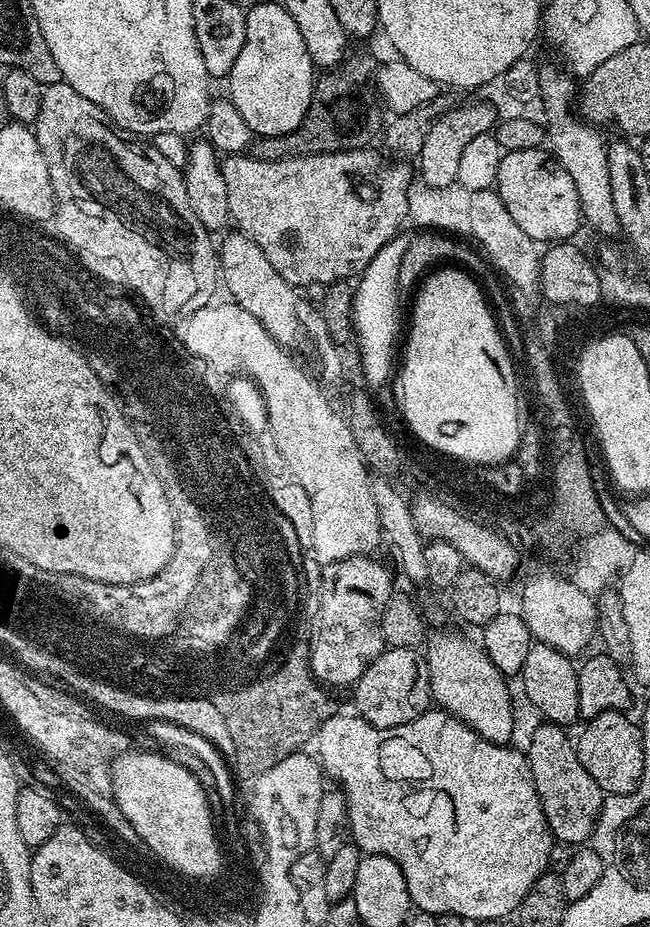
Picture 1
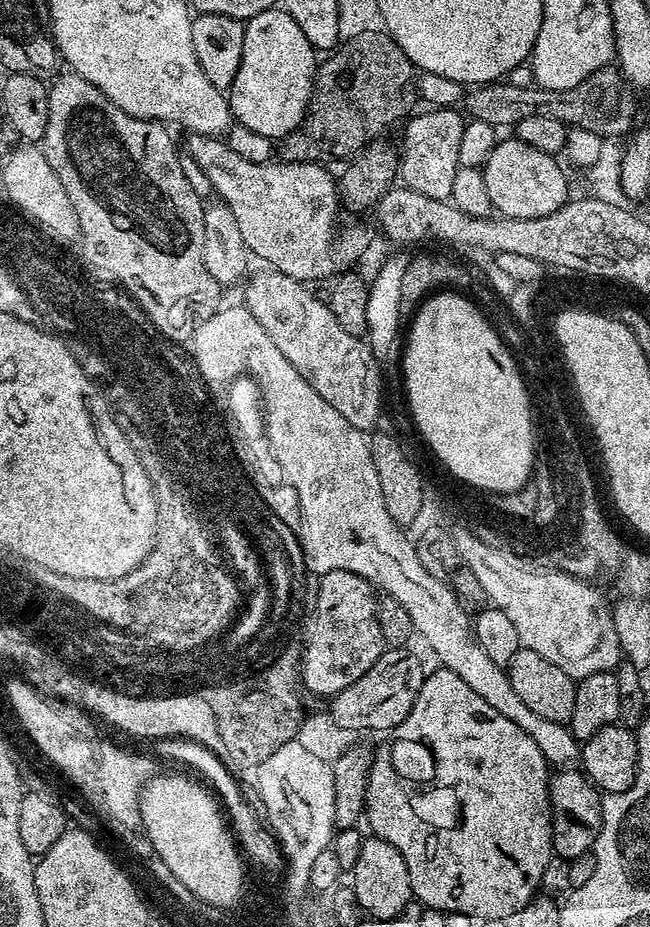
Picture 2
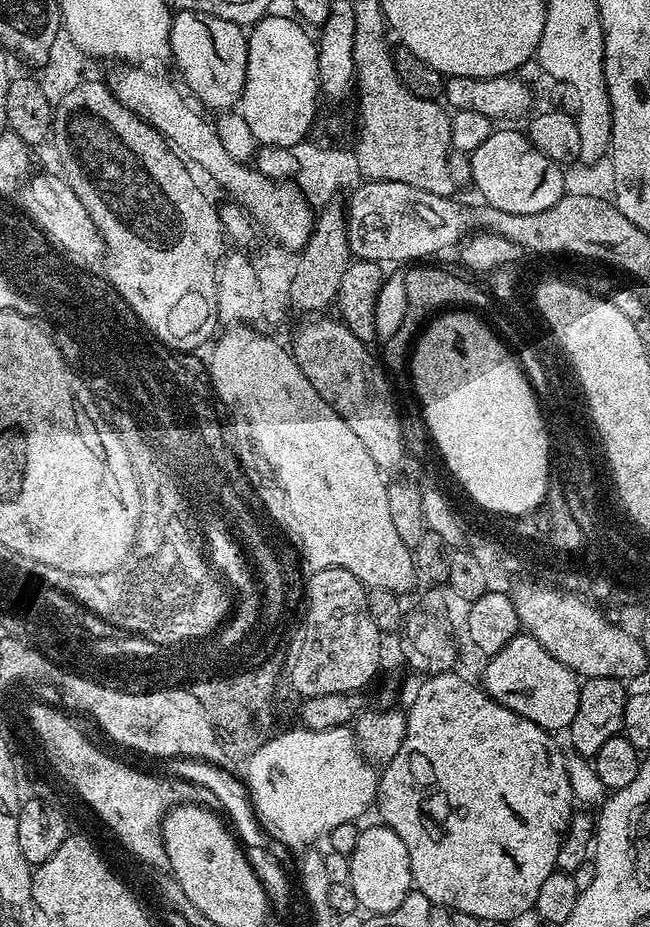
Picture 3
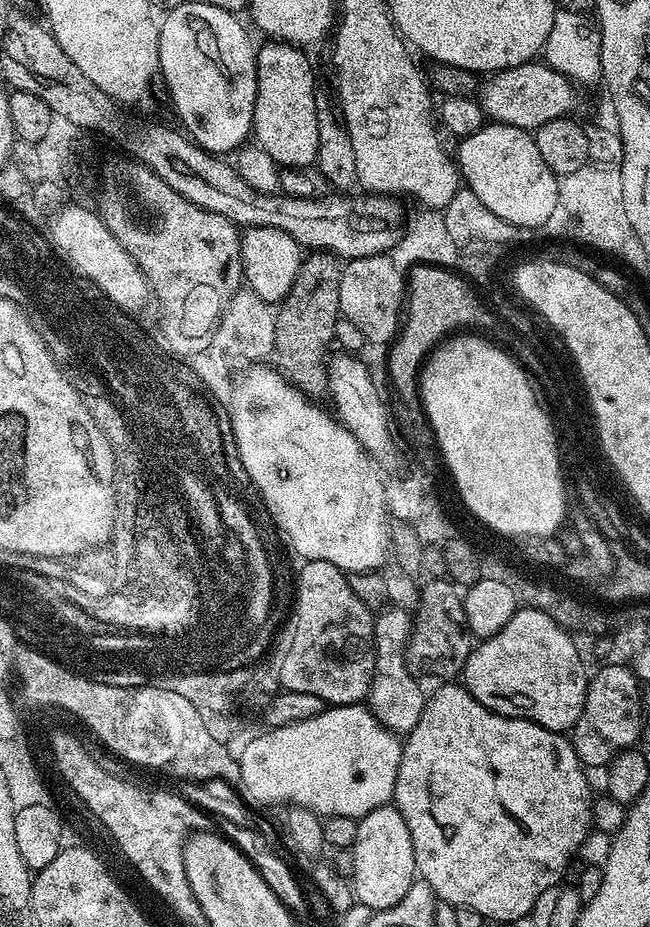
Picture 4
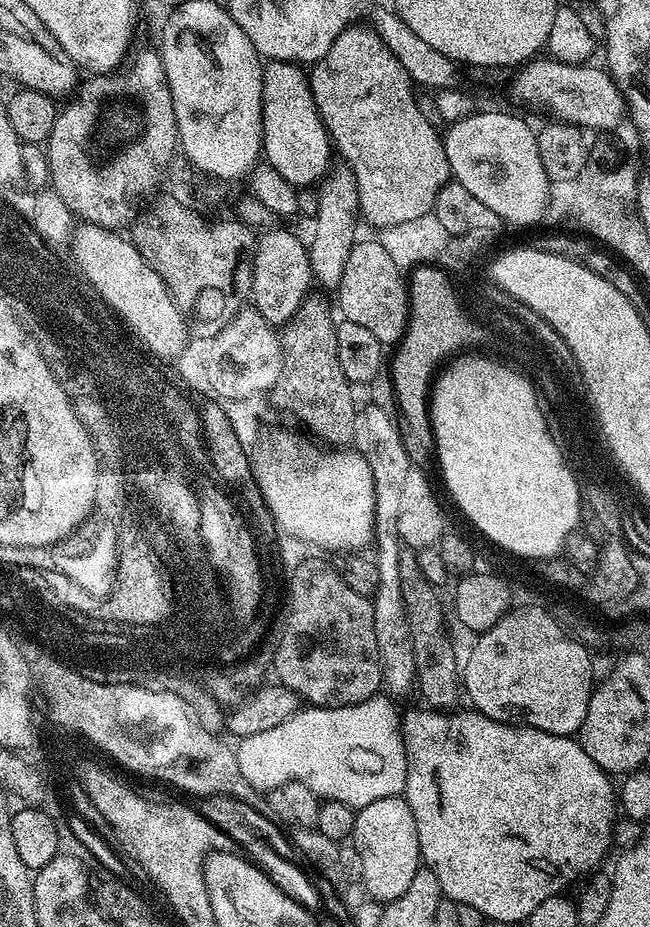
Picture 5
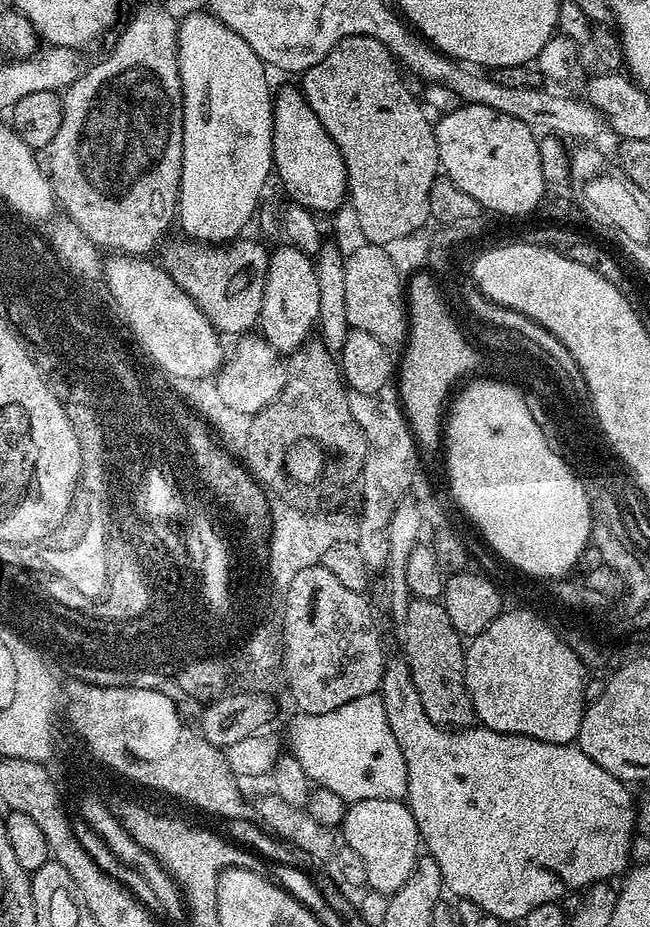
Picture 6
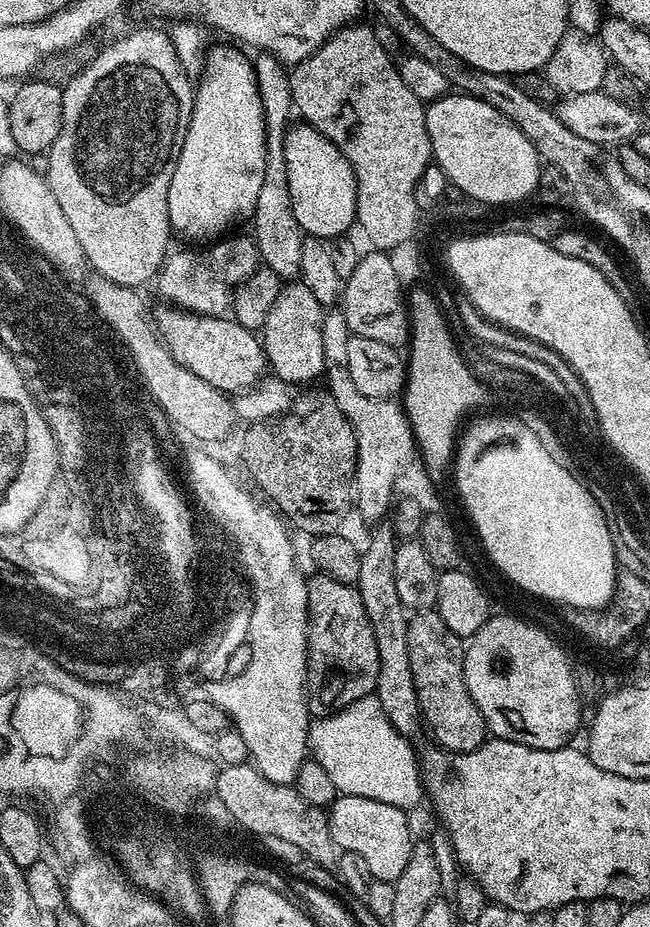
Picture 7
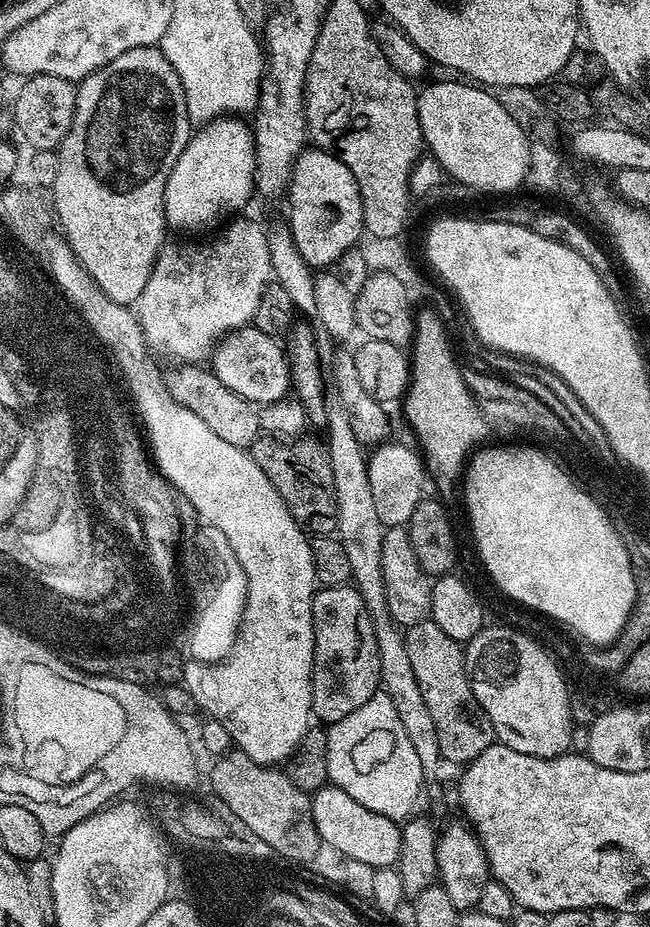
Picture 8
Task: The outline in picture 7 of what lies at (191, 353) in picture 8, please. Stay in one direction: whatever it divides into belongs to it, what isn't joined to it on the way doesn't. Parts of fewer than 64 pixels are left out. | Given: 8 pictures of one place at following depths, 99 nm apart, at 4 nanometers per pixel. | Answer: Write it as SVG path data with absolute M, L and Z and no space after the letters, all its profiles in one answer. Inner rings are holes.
M251 235L231 236L217 239L207 246L188 246L185 252L173 251L165 259L164 267L158 273L158 285L169 305L194 312L197 316L218 317L223 317L227 313L224 311L233 307L236 289L261 267L262 261Z

